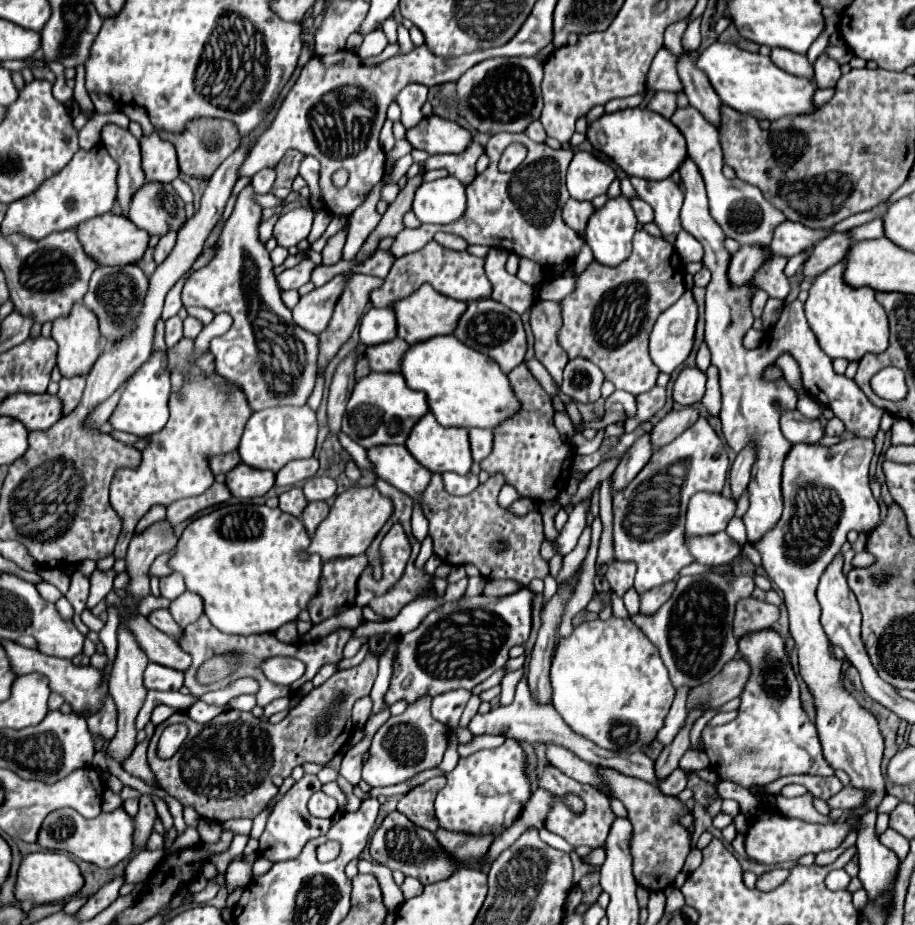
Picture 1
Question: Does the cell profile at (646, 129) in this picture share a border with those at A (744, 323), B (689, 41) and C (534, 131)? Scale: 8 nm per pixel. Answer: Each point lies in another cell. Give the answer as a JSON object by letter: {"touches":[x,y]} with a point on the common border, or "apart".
{"A":{"touches":[681,163]},"B":"apart","C":"apart"}

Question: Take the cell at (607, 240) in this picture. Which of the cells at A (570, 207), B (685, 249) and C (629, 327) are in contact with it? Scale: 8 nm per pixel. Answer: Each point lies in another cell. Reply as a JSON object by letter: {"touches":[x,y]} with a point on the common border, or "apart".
{"A":{"touches":[587,222]},"B":"apart","C":{"touches":[620,261]}}

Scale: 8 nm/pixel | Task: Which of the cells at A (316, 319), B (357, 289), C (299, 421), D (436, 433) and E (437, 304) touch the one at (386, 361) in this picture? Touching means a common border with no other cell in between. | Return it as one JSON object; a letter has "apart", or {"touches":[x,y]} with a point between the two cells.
{"A":"apart","B":"apart","C":"apart","D":"apart","E":{"touches":[403,340]}}

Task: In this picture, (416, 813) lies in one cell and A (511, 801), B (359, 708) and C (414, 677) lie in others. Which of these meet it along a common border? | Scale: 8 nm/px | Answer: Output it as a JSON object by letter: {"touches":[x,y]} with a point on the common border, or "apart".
{"A":{"touches":[435,798]},"B":"apart","C":"apart"}

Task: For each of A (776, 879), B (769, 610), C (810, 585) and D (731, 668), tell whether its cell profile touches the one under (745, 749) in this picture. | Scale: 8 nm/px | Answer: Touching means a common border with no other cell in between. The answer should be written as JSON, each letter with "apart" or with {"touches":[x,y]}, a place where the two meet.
{"A":"apart","B":{"touches":[753,630]},"C":{"touches":[822,747]},"D":{"touches":[748,677]}}

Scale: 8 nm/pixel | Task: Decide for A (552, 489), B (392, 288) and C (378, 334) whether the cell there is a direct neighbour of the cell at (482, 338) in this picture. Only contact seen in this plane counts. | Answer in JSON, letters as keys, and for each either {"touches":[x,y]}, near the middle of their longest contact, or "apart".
{"A":{"touches":[515,367]},"B":{"touches":[478,299]},"C":"apart"}

